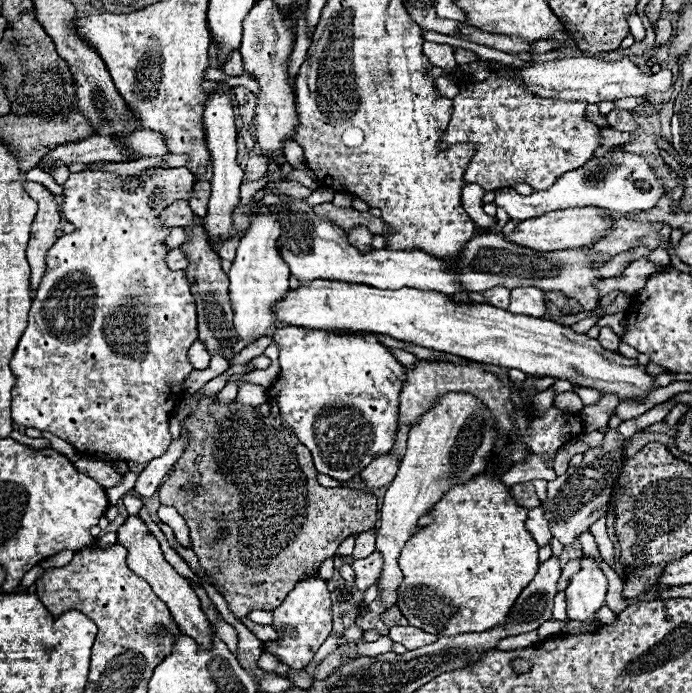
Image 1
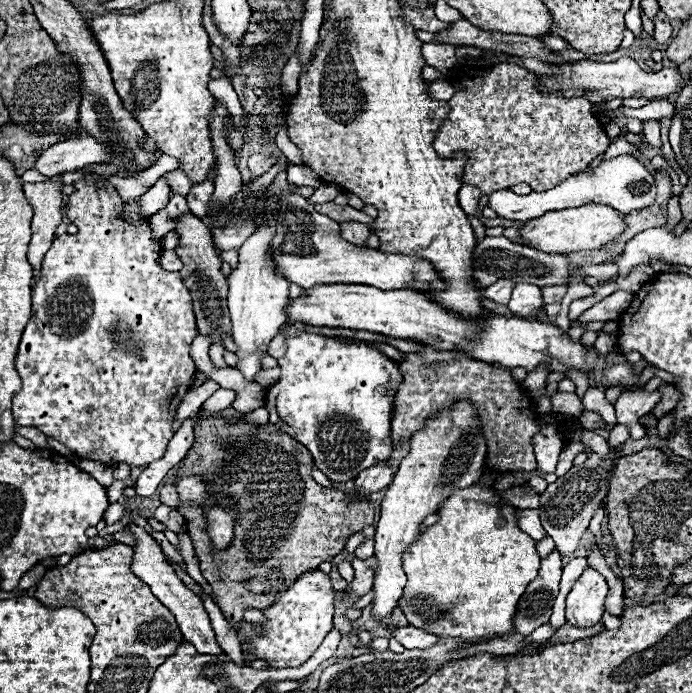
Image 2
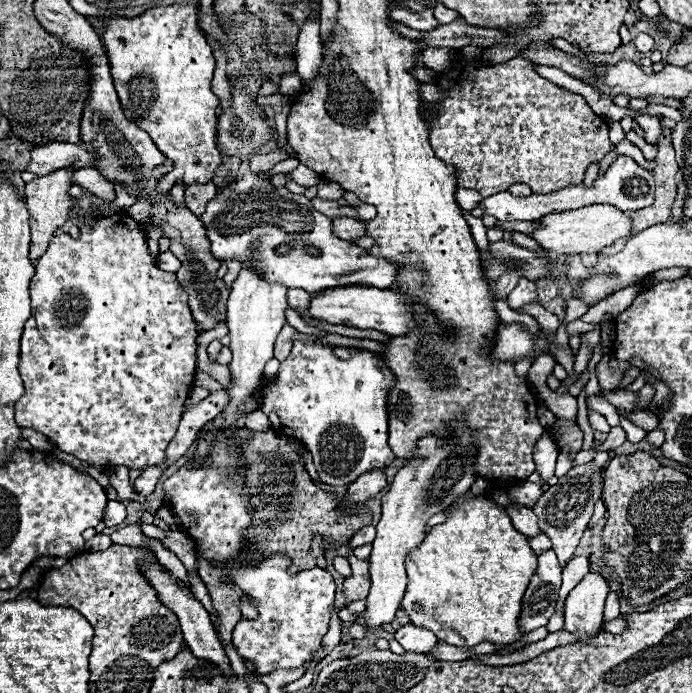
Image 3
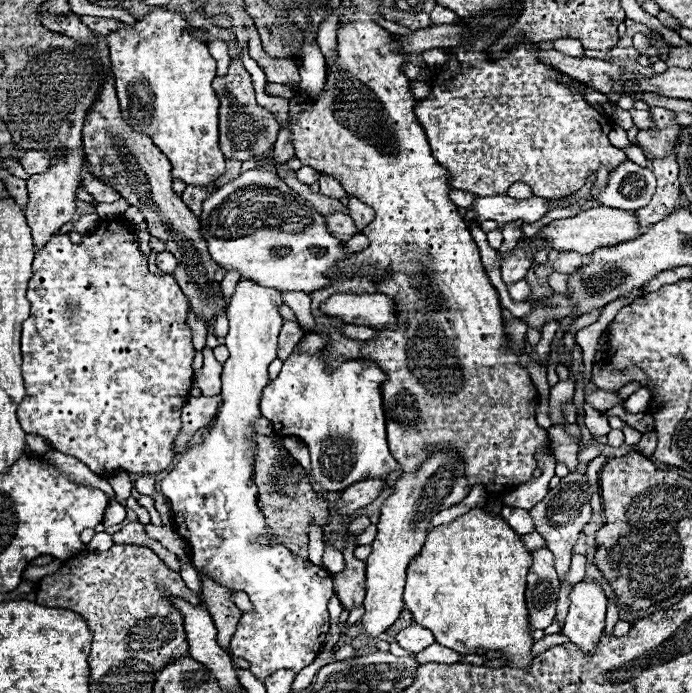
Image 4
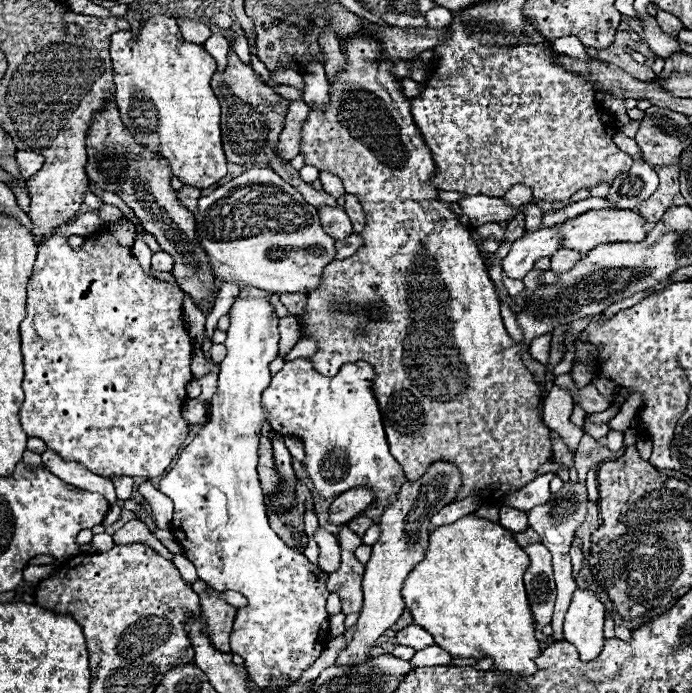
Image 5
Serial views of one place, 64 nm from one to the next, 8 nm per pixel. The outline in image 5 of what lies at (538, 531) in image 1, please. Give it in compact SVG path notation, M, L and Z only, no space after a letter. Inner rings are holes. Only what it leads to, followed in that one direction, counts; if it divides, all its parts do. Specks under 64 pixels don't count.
M500 508L500 524L510 532L524 532L528 528L528 514L518 512L516 508Z

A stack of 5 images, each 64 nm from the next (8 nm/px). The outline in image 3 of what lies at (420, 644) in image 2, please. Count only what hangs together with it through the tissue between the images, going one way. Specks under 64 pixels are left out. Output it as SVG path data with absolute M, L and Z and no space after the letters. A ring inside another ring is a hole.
M406 624L396 630L396 640L408 650L408 652L428 652L438 638L424 628L418 628L414 624Z

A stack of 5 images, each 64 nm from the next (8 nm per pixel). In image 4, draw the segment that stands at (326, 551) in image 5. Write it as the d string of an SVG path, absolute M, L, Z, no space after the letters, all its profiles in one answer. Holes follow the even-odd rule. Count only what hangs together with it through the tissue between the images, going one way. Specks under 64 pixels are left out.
M326 542L326 548L324 548L324 566L330 570L330 572L342 572L344 570L344 558L342 558L342 552L338 548L334 548L332 544Z

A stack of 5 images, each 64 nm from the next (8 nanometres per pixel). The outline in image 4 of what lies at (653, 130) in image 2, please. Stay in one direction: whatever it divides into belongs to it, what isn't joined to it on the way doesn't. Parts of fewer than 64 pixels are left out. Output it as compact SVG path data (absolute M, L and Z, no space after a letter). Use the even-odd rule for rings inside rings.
M632 108L629 110L629 113L632 116L634 124L639 129L650 129L655 126L648 110L636 110Z

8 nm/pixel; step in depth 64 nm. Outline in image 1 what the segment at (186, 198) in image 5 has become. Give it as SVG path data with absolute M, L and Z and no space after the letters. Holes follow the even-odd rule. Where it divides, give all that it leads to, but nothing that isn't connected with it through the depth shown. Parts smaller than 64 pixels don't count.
M196 182L196 186L194 186L194 196L192 196L192 200L190 200L190 206L192 206L192 210L194 210L196 216L204 218L208 198L210 198L210 182Z

